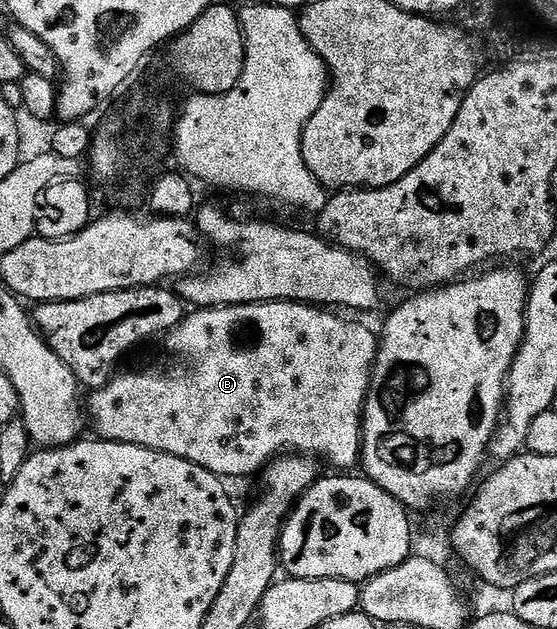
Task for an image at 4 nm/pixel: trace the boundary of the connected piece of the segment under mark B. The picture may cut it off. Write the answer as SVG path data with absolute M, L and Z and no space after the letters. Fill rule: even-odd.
M269 300L266 304L231 304L223 308L198 308L190 311L185 319L168 333L164 341L165 348L177 359L177 365L170 372L157 372L154 376L144 376L133 372L130 376L118 375L116 378L96 389L87 400L87 416L93 419L93 428L103 440L114 440L120 444L134 444L187 462L203 466L203 470L216 476L249 476L260 473L270 460L278 459L282 454L300 454L318 461L326 460L334 464L337 470L353 470L358 467L361 458L361 418L365 415L365 399L369 397L369 383L373 377L373 364L377 360L379 336L365 324L356 324L353 320L344 320L336 311L321 306L298 304L295 300ZM249 327L253 332L261 332L254 344L241 344L241 328Z

